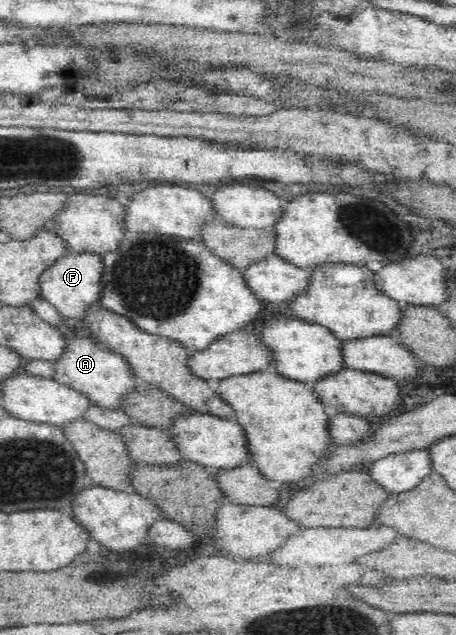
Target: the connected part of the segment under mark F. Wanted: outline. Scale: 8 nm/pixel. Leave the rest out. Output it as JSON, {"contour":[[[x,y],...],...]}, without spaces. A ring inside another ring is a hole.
{"contour":[[[92,251],[67,253],[48,266],[40,275],[40,296],[45,299],[65,318],[81,320],[86,310],[100,299],[101,275],[103,274],[102,257]]]}

